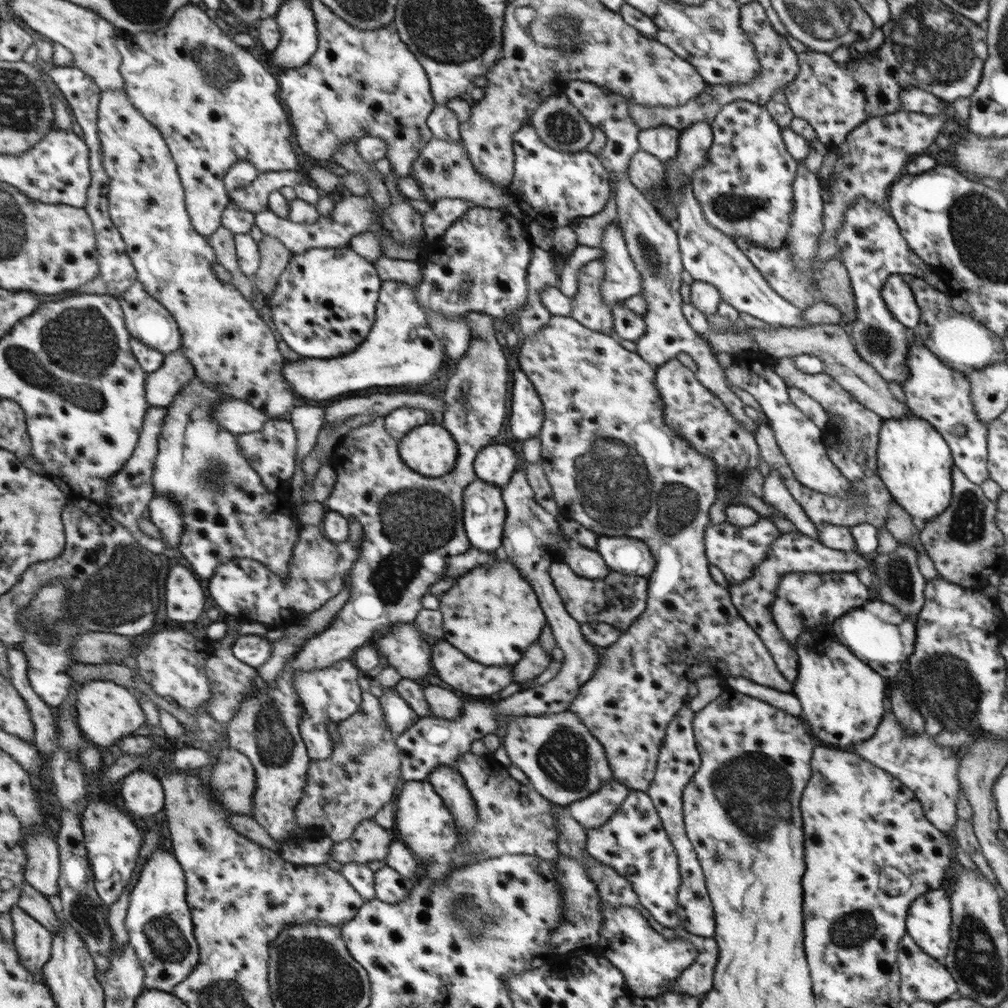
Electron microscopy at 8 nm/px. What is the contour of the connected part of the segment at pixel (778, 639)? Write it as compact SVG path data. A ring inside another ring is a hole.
M788 532L779 536L778 541L772 544L768 558L754 571L754 575L742 583L732 583L728 586L731 598L743 618L757 632L759 638L767 645L767 649L774 656L779 670L787 677L788 682L794 686L794 681L799 678L799 655L795 647L788 645L779 630L778 623L772 614L771 606L776 600L780 578L789 573L856 573L868 569L868 562L864 555L857 552L844 552L834 550L832 547L824 546L819 540L813 540L804 534Z

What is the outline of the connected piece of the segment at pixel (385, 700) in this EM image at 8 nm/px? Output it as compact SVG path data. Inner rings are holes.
M394 688L385 689L379 701L386 724L396 737L415 722L418 722L419 716Z

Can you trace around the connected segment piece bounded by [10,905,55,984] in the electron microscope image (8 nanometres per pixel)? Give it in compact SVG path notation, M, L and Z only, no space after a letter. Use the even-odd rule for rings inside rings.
M17 905L10 914L14 920L15 942L24 958L24 966L38 981L47 983L45 966L52 960L55 948L55 934L39 919L34 918Z

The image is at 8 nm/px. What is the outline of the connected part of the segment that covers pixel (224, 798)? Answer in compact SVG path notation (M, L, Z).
M233 747L221 750L208 785L212 785L212 795L231 811L245 815L254 812L258 776L247 754Z

